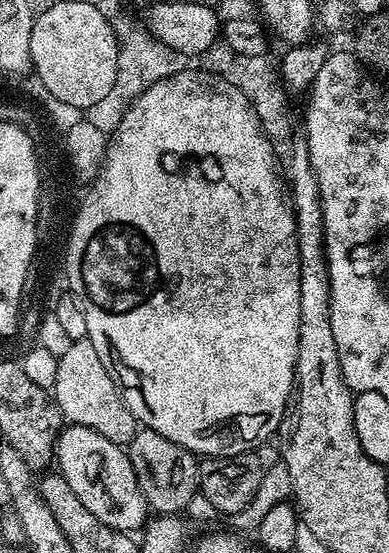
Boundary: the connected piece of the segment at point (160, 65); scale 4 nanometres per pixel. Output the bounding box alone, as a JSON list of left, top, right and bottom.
[85,17,187,135]

